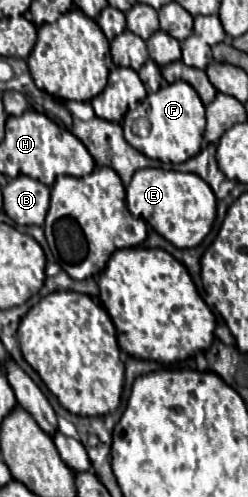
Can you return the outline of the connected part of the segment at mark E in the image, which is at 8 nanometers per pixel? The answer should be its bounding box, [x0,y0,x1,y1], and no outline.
[127,169,217,249]

